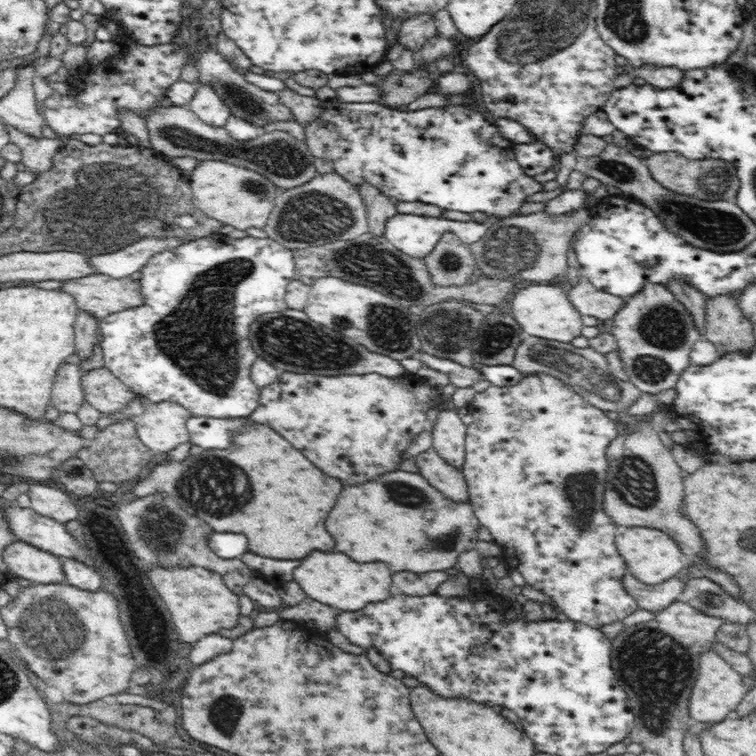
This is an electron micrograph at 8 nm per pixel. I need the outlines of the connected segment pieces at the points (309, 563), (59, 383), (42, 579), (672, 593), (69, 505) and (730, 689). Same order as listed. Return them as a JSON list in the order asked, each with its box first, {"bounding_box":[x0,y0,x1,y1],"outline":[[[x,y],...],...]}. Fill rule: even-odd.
[{"bounding_box":[293,552,393,612],"outline":[[[312,552],[301,560],[302,564],[293,571],[293,580],[298,582],[306,596],[337,608],[342,612],[354,612],[370,604],[386,601],[393,593],[393,572],[384,562],[354,562],[340,552]]]},{"bounding_box":[49,362,85,413],"outline":[[[64,362],[51,388],[49,398],[51,406],[57,408],[61,413],[78,412],[80,405],[85,402],[81,385],[83,373],[78,364]]]},{"bounding_box":[1,541,64,584],"outline":[[[24,541],[12,542],[1,551],[10,576],[21,576],[36,584],[64,583],[60,558]]]},{"bounding_box":[624,573,685,613],"outline":[[[630,573],[626,574],[624,585],[628,593],[637,599],[639,607],[652,613],[657,613],[678,601],[685,587],[685,583],[678,578],[669,578],[667,581],[652,585],[640,582]]]},{"bounding_box":[26,483,80,524],"outline":[[[31,483],[26,495],[29,506],[38,514],[50,517],[62,524],[80,519],[78,509],[68,492],[44,485],[44,483]]]},{"bounding_box":[690,651,749,723],"outline":[[[704,651],[699,658],[698,678],[690,695],[690,716],[698,722],[719,723],[732,716],[749,689],[742,681],[742,675],[718,651]]]}]

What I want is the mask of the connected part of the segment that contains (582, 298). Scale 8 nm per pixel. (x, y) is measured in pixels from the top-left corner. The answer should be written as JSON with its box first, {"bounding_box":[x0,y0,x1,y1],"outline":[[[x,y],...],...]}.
{"bounding_box":[567,275,625,320],"outline":[[[580,275],[580,284],[567,288],[567,298],[573,308],[583,316],[598,320],[611,320],[617,314],[625,300],[608,292],[597,290],[584,276]]]}

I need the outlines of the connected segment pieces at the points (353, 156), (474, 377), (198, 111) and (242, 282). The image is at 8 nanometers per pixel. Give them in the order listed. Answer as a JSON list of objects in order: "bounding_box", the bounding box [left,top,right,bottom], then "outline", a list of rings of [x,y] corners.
[{"bounding_box":[304,98,542,216],"outline":[[[338,98],[322,101],[321,113],[310,122],[304,125],[304,138],[308,150],[318,158],[330,160],[334,164],[336,174],[343,175],[356,187],[362,184],[371,184],[375,186],[386,198],[395,202],[416,202],[420,201],[426,204],[438,205],[445,210],[458,210],[458,212],[486,212],[488,216],[512,216],[530,194],[540,192],[542,184],[534,181],[533,177],[528,176],[518,159],[515,157],[515,143],[506,140],[504,135],[500,136],[499,127],[497,127],[483,111],[470,109],[464,106],[448,106],[444,108],[426,108],[415,111],[400,111],[400,109],[391,109],[382,106],[379,102],[367,103],[346,103]]]},{"bounding_box":[413,352,480,387],"outline":[[[416,352],[413,358],[419,360],[428,368],[434,368],[434,370],[438,370],[438,372],[448,374],[450,382],[456,387],[472,387],[480,380],[480,370],[476,366],[462,366],[459,363],[447,359],[436,358],[424,352]]]},{"bounding_box":[186,84,231,127],"outline":[[[211,84],[197,85],[197,91],[186,106],[206,125],[224,127],[231,112],[214,90]]]},{"bounding_box":[98,234,295,419],"outline":[[[215,234],[202,237],[195,241],[188,241],[178,245],[172,250],[159,252],[150,257],[150,260],[139,270],[140,283],[143,284],[143,294],[147,298],[147,304],[136,308],[122,310],[110,314],[98,322],[99,346],[104,354],[104,365],[112,371],[116,378],[120,379],[132,392],[138,392],[137,396],[144,396],[144,402],[178,402],[188,409],[192,415],[207,416],[208,418],[236,419],[246,418],[252,414],[259,402],[260,388],[254,384],[250,377],[251,367],[257,360],[257,355],[252,350],[252,344],[248,340],[250,326],[260,317],[269,313],[281,312],[289,307],[286,305],[285,296],[287,288],[295,278],[295,260],[293,250],[284,247],[271,238],[244,237],[233,239],[226,235]]]}]

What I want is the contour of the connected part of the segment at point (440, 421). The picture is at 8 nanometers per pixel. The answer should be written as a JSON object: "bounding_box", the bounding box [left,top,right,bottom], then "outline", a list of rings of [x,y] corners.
{"bounding_box":[430,407,467,469],"outline":[[[452,407],[440,409],[438,415],[430,428],[433,433],[432,448],[449,465],[460,469],[465,460],[467,426],[462,423],[459,412]]]}

